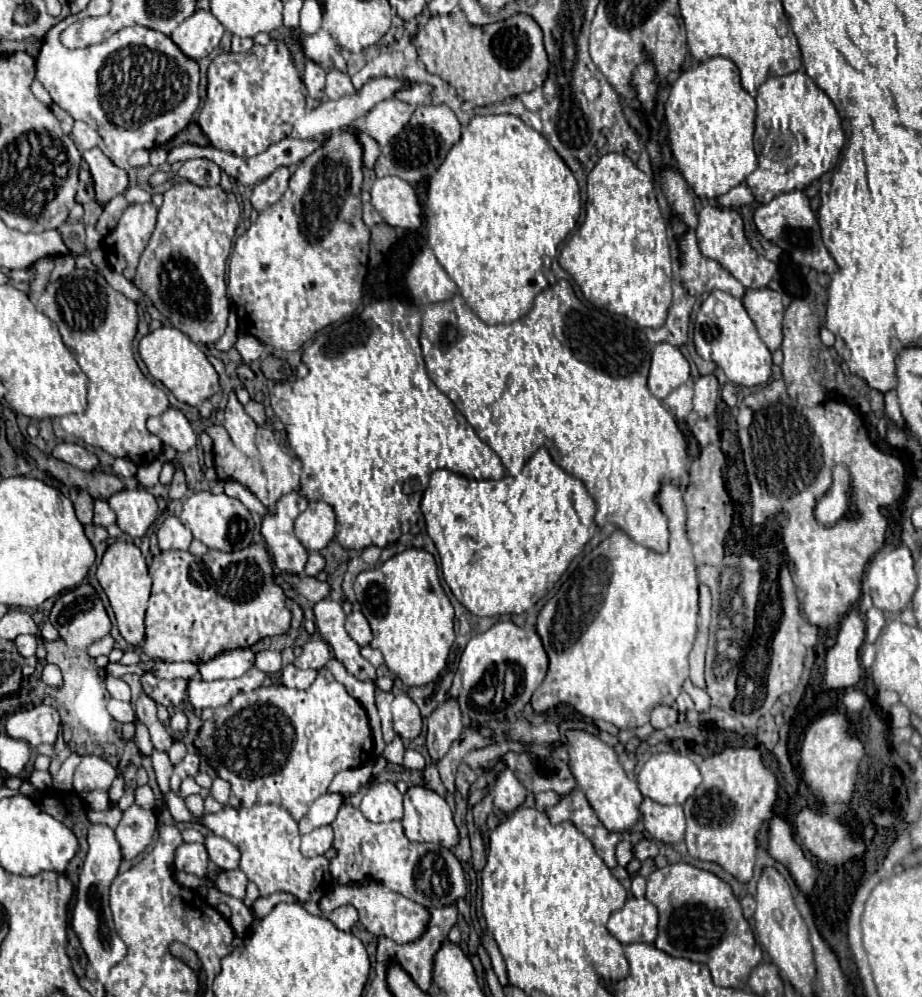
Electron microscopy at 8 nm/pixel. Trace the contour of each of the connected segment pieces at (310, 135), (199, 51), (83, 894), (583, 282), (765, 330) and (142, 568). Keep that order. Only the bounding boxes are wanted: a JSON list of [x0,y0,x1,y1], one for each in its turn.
[[291,78,409,140],[171,10,225,60],[71,824,127,978],[559,154,673,328],[743,288,785,352],[97,540,151,646]]

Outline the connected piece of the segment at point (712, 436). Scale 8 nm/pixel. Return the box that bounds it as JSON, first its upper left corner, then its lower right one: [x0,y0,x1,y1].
[693,420,719,448]

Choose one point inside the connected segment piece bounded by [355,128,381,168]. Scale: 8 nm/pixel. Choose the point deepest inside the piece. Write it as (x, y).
(371, 150)

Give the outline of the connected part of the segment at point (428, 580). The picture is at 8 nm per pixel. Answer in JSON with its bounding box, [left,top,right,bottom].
[355,548,455,686]

